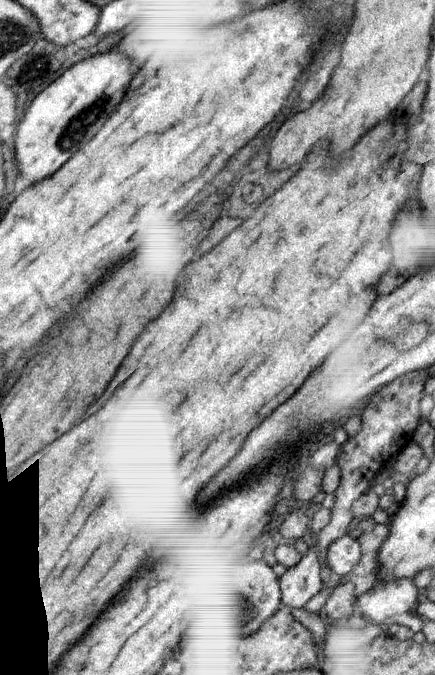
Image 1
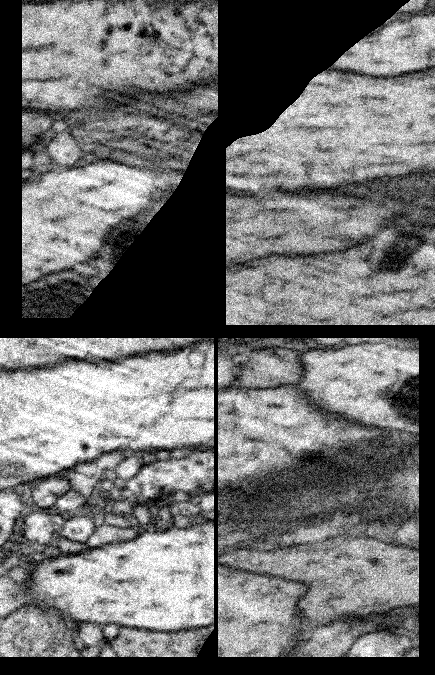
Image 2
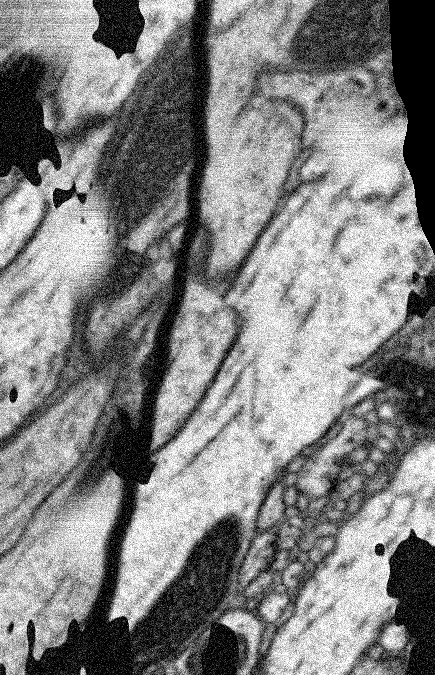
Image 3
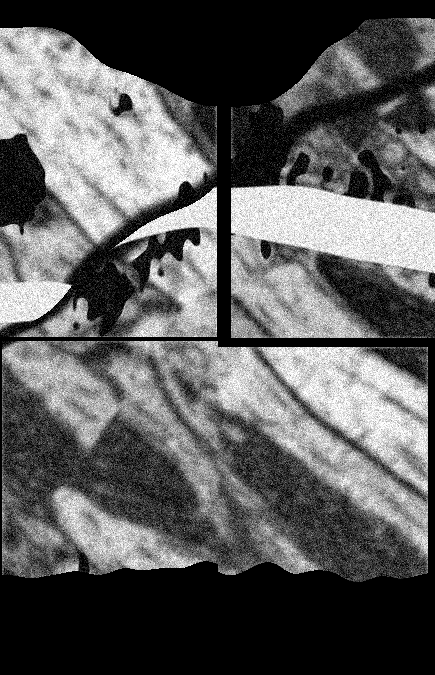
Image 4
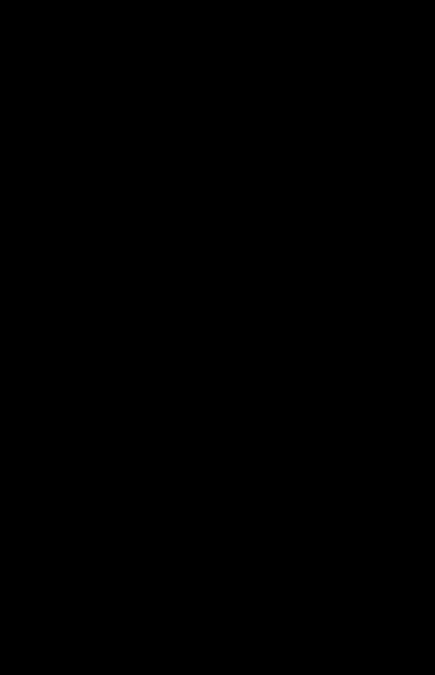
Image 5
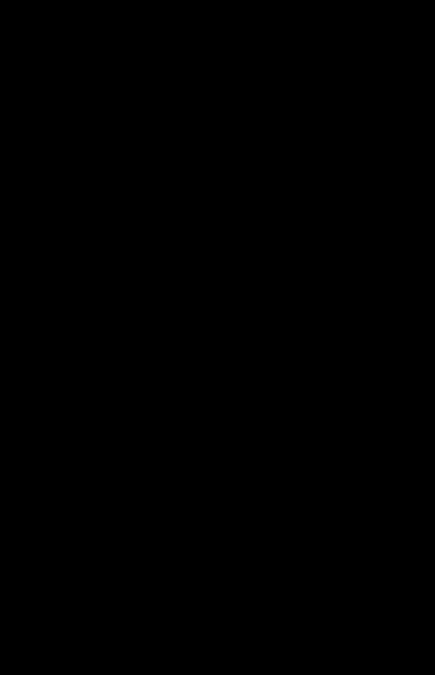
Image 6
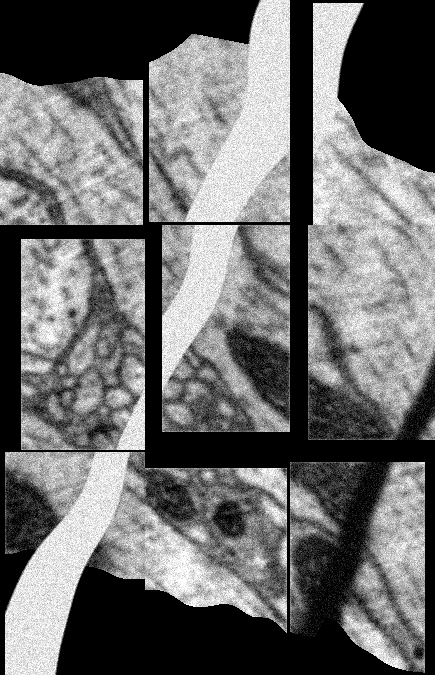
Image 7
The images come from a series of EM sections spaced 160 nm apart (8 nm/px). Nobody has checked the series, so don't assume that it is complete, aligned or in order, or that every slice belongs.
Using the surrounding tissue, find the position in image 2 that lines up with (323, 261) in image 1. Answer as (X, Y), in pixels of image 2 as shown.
(259, 646)

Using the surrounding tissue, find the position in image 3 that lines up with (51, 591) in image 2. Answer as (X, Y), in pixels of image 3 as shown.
(325, 634)

